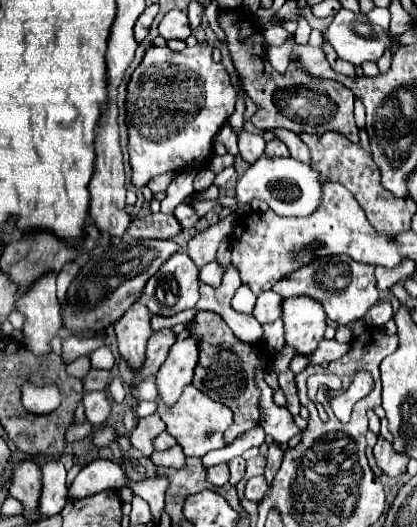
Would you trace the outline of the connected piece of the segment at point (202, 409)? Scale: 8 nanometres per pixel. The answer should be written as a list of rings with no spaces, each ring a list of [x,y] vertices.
[[[187,385],[183,395],[179,397],[179,401],[171,407],[165,409],[163,405],[157,409],[157,413],[161,415],[161,419],[167,425],[167,433],[171,433],[177,443],[183,447],[183,453],[189,457],[203,457],[213,449],[221,449],[225,447],[225,439],[223,433],[225,429],[233,423],[233,411],[229,407],[225,407],[223,403],[217,403],[213,399],[209,399],[207,395],[203,395],[199,389],[195,389],[193,385]]]

